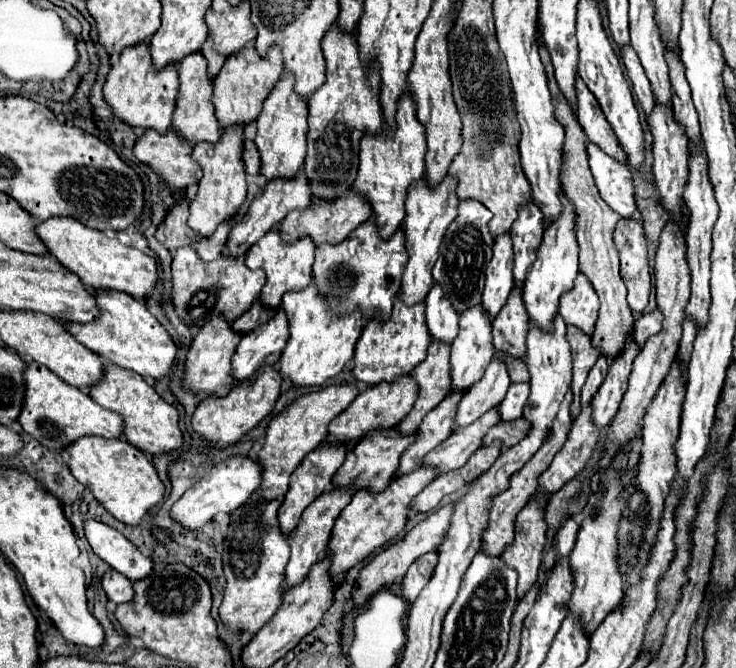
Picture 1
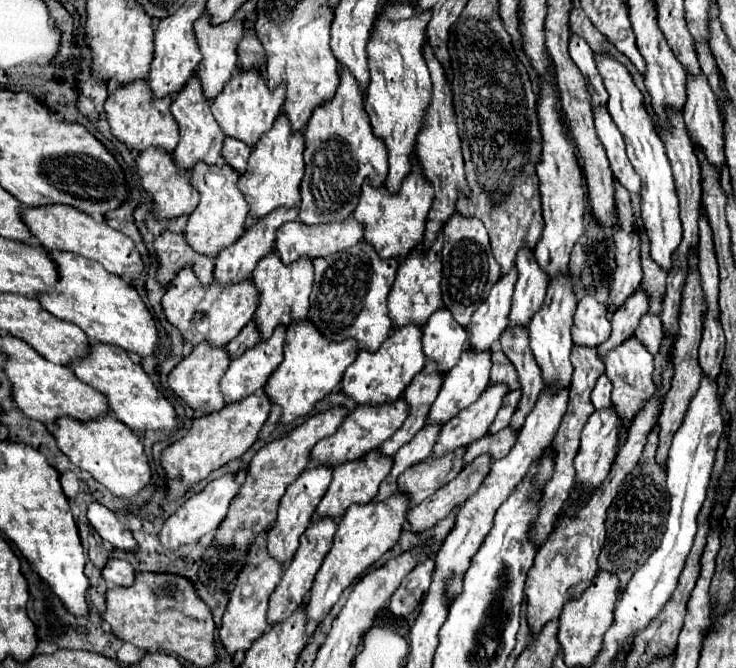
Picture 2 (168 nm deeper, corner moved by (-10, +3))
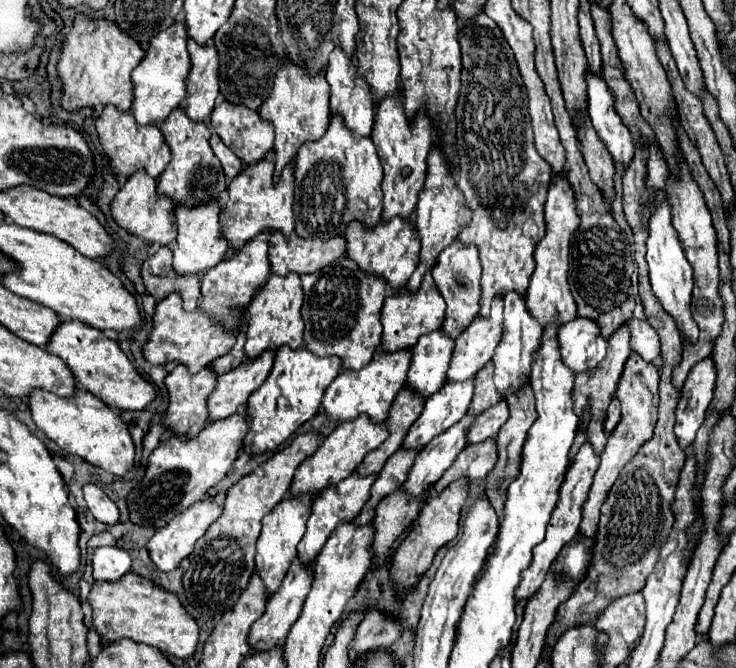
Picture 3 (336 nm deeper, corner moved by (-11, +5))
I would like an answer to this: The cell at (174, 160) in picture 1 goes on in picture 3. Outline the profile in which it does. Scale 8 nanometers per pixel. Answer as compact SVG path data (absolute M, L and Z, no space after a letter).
M136 172L136 176L130 176L126 180L126 184L114 196L110 204L110 212L120 228L124 228L128 234L138 236L148 244L168 246L172 240L176 240L176 224L172 220L174 204L166 198L156 196L156 180L144 176L144 172Z

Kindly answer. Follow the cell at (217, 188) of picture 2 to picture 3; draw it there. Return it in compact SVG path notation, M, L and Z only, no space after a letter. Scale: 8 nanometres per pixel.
M204 204L204 208L176 208L174 218L178 226L178 246L174 248L174 272L186 276L202 274L214 268L228 250L228 242L220 236L220 204Z

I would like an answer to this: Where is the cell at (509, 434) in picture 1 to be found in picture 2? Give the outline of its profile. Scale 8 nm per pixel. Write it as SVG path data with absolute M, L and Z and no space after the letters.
M505 428L497 434L487 434L475 442L471 442L471 446L467 448L467 464L473 462L477 456L489 452L493 454L493 460L497 458L503 458L517 442L517 436L519 436L519 430L513 430L513 428Z

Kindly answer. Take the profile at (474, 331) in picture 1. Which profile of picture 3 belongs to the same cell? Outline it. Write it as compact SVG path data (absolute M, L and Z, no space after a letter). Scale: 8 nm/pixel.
M472 380L446 384L436 396L430 396L424 402L424 410L404 436L402 448L422 450L434 436L446 432L466 414L470 400Z

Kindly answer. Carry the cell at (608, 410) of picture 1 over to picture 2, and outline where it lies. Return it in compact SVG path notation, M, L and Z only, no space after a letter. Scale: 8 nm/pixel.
M609 406L609 408L603 408L603 410L595 410L591 414L589 422L583 428L579 454L575 458L575 470L577 470L575 484L577 484L577 490L595 488L597 482L603 482L603 478L607 476L607 470L611 468L611 462L615 460L621 428L623 428L623 420L621 420L619 412L615 410L615 406Z

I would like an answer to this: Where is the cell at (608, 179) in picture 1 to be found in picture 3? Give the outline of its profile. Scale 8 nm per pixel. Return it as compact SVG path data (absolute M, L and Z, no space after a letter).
M590 68L586 70L586 94L588 94L588 116L592 126L596 128L600 140L608 146L612 158L620 164L628 164L632 160L634 144L628 128L620 120L614 108L614 94L600 74L594 74Z

